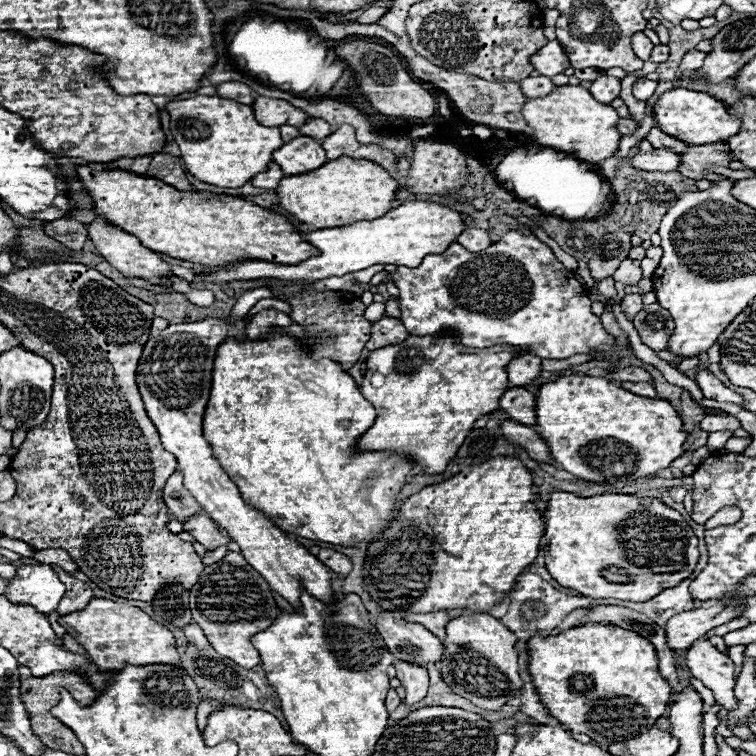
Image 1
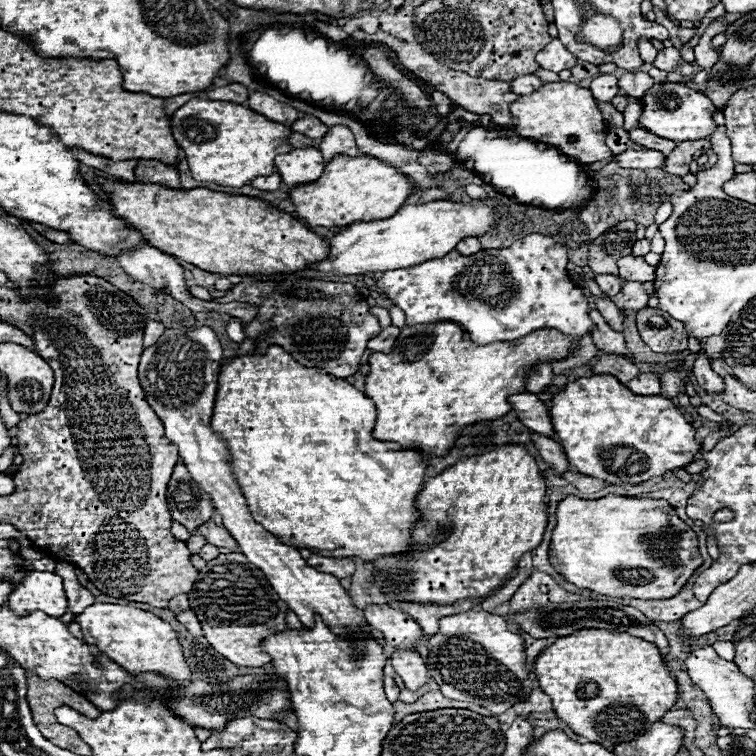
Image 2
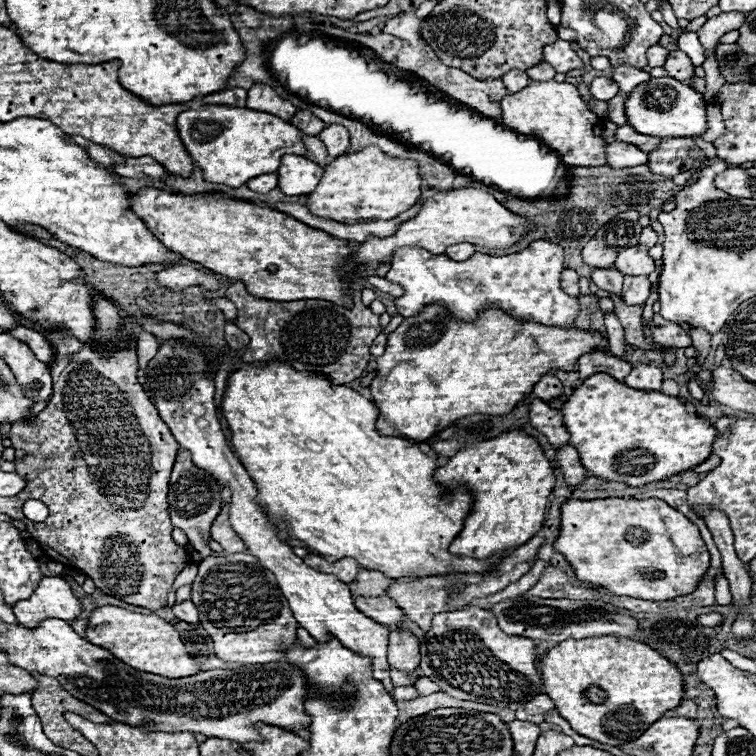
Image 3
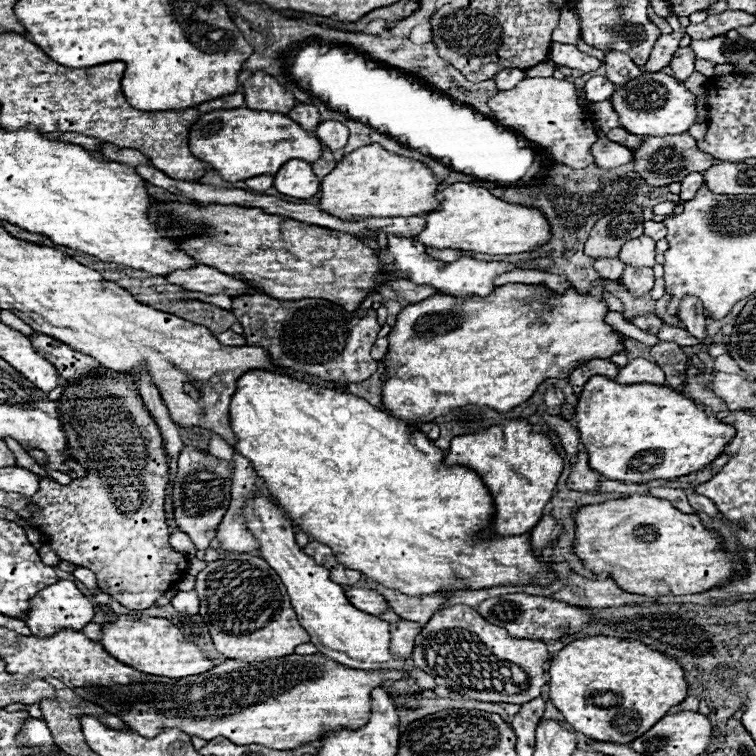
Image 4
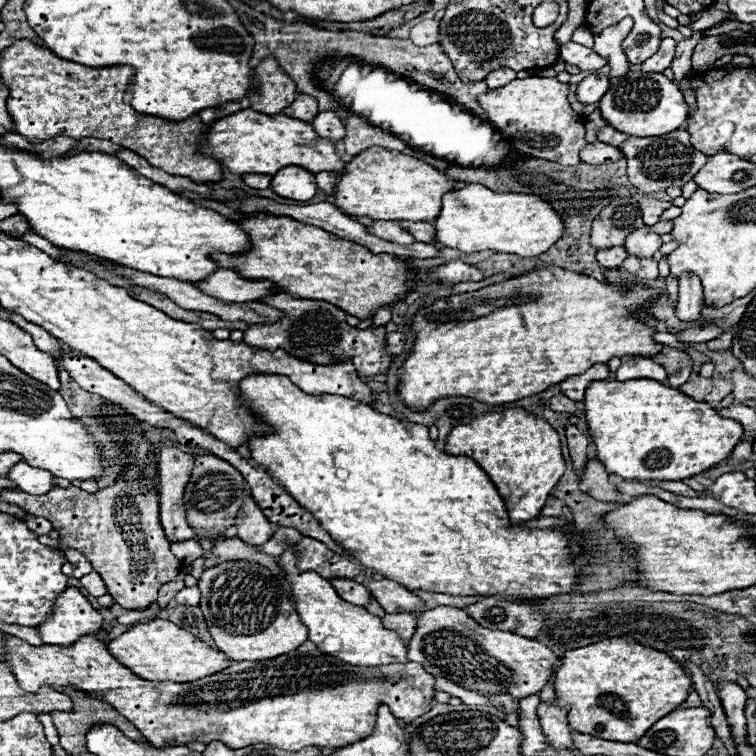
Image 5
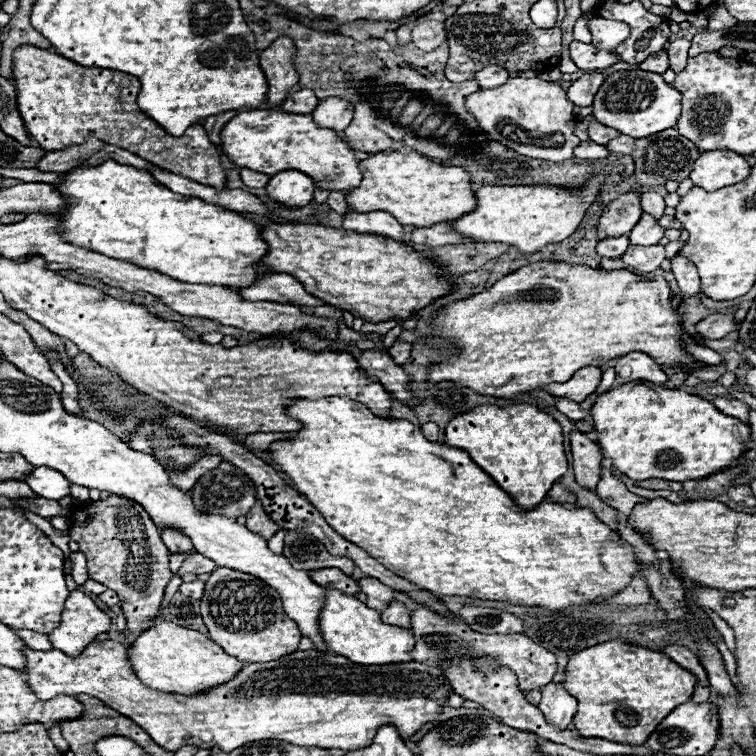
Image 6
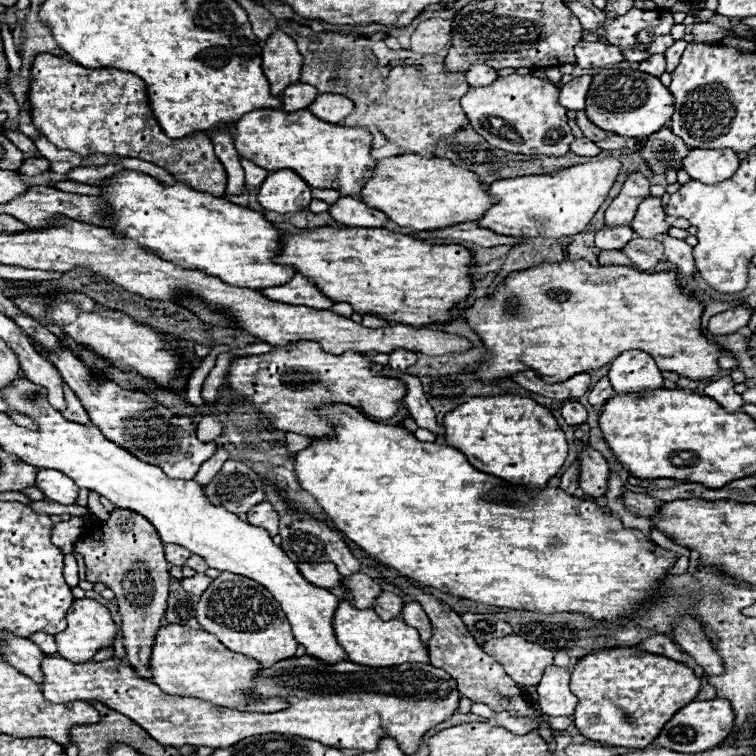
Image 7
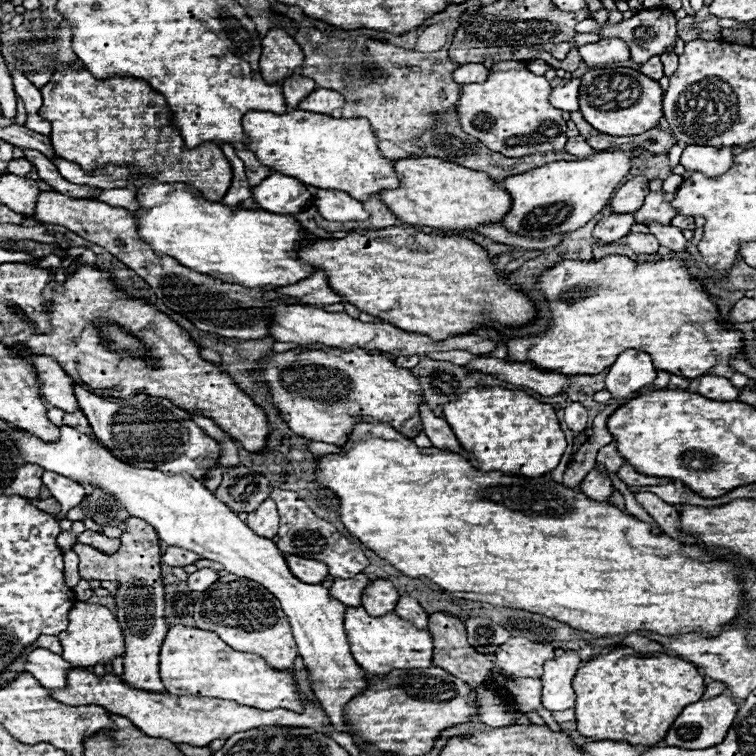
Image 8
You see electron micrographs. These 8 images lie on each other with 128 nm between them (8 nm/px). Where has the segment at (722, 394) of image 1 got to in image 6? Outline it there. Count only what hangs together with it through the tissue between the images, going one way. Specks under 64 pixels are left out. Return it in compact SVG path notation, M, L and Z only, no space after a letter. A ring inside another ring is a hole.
M680 252L676 256L670 258L672 262L672 272L678 280L678 286L682 290L684 296L694 296L700 292L700 276L696 272L696 266L686 258L682 256Z

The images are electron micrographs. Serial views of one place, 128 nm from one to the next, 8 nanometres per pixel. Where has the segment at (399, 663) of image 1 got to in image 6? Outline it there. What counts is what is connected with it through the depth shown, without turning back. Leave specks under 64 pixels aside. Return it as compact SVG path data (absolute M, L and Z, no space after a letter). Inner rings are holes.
M392 600L388 604L386 610L380 612L382 614L382 620L386 624L394 624L394 626L402 626L402 628L410 628L410 612L406 610L406 606L398 600Z

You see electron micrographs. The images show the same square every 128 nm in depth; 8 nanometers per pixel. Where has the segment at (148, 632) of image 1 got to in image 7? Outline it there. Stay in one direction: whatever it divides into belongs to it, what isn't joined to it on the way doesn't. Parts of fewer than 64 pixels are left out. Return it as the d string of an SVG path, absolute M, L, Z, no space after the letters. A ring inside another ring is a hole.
M180 624L162 626L154 640L150 670L152 682L158 684L166 694L194 696L226 708L248 712L276 712L288 708L288 702L284 698L254 698L254 678L262 670L262 666L244 654L228 650L216 636L204 630L194 630Z

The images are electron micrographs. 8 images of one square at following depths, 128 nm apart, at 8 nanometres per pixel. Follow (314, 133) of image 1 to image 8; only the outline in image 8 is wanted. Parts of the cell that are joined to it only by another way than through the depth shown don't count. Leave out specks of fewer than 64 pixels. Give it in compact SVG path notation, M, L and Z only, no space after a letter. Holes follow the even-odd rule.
M288 76L282 82L282 90L284 90L284 98L288 108L296 108L300 98L306 98L312 90L316 88L316 84L310 78L304 76Z

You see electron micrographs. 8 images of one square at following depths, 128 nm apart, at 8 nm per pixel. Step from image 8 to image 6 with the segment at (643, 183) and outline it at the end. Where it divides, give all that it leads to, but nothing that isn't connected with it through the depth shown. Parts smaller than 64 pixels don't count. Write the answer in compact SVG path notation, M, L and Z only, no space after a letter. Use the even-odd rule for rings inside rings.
M632 190L628 194L618 196L616 200L612 200L600 220L598 220L598 238L610 238L610 236L626 236L630 234L632 226L636 226L636 222L642 216L642 208L640 208L640 192Z

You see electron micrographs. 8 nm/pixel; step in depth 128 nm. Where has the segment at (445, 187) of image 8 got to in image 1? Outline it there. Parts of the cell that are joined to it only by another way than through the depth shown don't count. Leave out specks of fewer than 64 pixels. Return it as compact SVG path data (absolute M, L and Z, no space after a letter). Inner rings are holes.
M336 158L308 174L282 178L276 192L280 208L296 216L296 220L314 228L336 228L356 220L374 220L384 216L392 208L392 200L396 200L398 182L388 170L372 160Z

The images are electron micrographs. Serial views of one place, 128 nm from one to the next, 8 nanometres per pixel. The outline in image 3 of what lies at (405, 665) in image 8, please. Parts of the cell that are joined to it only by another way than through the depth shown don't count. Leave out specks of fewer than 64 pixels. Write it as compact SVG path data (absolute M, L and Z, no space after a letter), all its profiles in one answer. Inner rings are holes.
M162 344L158 354L148 364L148 386L152 386L152 402L160 412L160 418L168 424L176 442L192 452L192 460L202 470L208 470L222 486L230 486L232 504L230 504L230 524L234 532L246 542L248 552L260 560L260 564L276 574L282 594L288 598L288 604L294 612L298 624L310 632L316 642L328 642L328 638L338 638L344 648L368 656L372 660L372 674L384 684L392 694L390 666L386 664L386 646L388 646L388 626L374 622L372 618L360 614L354 608L352 594L348 584L338 580L332 574L316 572L306 566L300 556L292 552L292 546L278 538L278 526L268 518L264 508L256 502L256 484L248 476L246 468L232 454L214 408L214 374L206 374L208 360L204 354L188 344Z

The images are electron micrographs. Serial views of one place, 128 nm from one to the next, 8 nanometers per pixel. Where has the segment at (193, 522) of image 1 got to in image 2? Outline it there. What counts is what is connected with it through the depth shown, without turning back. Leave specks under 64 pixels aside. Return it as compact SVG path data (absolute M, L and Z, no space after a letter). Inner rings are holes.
M204 524L204 526L198 530L198 534L202 534L202 536L208 540L208 544L214 544L214 546L218 546L218 548L228 548L228 550L232 550L232 552L240 550L238 544L236 544L236 540L228 534L228 530L226 530L224 526Z

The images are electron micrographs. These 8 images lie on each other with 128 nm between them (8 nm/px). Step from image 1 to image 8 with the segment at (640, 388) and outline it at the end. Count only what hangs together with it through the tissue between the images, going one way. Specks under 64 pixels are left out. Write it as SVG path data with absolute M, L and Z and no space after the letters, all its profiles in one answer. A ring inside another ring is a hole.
M626 350L610 366L606 376L606 390L614 398L626 398L632 392L638 392L644 386L650 386L656 378L656 368L646 352Z

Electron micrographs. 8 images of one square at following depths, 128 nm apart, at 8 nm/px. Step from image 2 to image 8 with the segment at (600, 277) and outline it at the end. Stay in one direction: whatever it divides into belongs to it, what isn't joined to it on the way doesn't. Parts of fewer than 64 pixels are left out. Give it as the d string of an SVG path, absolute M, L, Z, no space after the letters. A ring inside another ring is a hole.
M608 214L596 222L594 238L600 244L620 242L624 236L630 234L630 226L634 224L634 214Z

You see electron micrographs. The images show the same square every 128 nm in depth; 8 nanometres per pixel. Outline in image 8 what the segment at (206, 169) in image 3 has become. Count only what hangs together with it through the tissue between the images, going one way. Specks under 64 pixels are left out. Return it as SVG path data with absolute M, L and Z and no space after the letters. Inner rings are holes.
M290 110L280 116L272 112L248 112L242 118L242 126L248 134L248 142L244 146L252 150L262 164L298 178L304 184L342 190L360 202L400 184L394 170L396 160L382 156L378 138L366 118L334 118L306 110Z

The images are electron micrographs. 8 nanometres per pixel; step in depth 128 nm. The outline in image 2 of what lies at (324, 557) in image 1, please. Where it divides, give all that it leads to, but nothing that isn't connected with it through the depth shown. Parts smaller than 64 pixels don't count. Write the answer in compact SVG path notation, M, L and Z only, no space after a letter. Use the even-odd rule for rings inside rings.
M312 554L308 558L308 564L314 566L316 570L324 572L324 574L332 574L336 578L348 578L354 574L356 570L356 564L352 558L324 558L320 554Z

